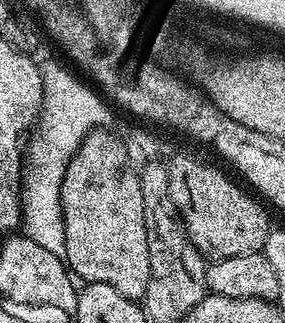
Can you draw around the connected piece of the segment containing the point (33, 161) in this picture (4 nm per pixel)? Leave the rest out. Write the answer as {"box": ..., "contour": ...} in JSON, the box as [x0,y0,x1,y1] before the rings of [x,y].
{"box":[21,60,109,255],"contour":[[[49,60],[40,65],[41,81],[43,82],[43,102],[41,115],[27,140],[27,151],[23,156],[23,175],[21,177],[21,207],[23,209],[23,232],[30,236],[32,243],[51,254],[65,255],[65,223],[61,213],[61,183],[65,177],[65,167],[69,159],[79,150],[86,134],[100,129],[109,120],[109,108],[84,84],[76,80],[67,69],[55,61]]]}

